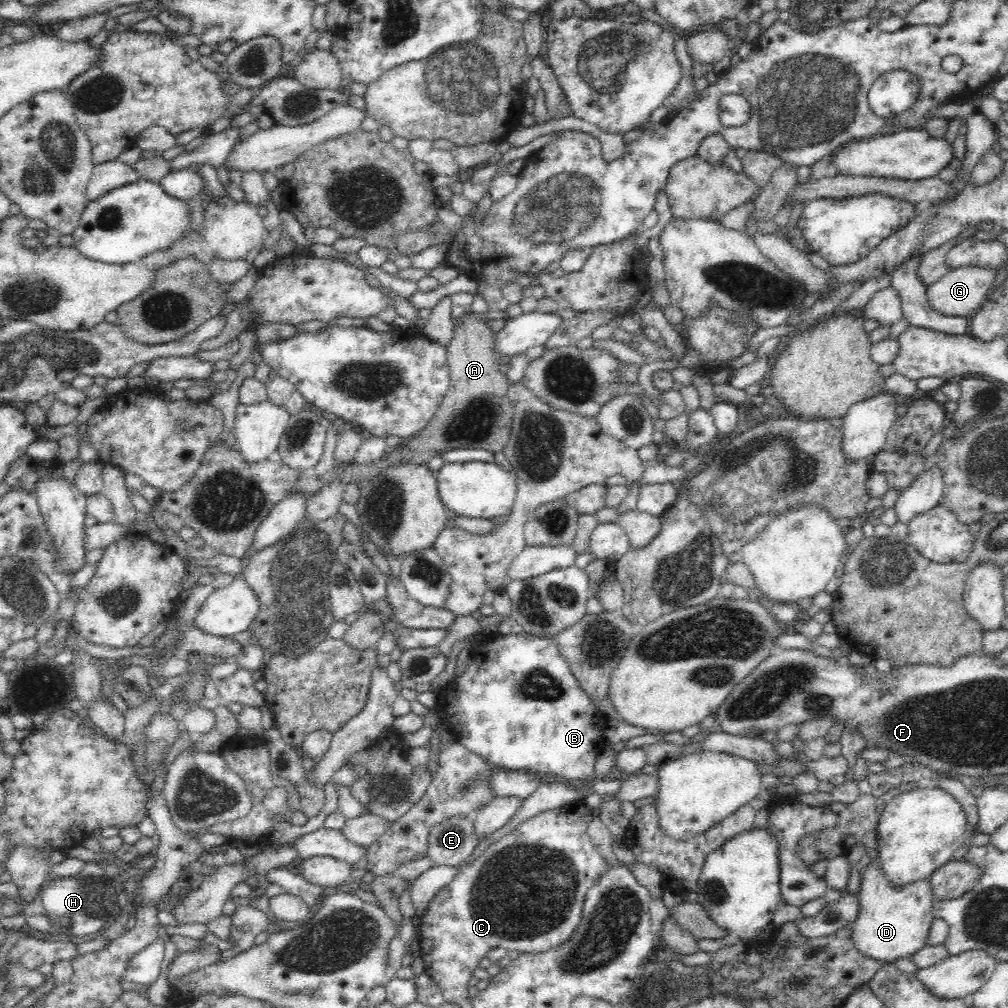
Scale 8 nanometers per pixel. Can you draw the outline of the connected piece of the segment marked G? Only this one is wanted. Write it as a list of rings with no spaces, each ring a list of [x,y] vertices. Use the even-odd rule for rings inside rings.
[[[968,264],[949,270],[940,280],[927,286],[927,297],[931,307],[940,314],[951,317],[965,317],[977,310],[986,301],[986,296],[994,288],[997,268]]]

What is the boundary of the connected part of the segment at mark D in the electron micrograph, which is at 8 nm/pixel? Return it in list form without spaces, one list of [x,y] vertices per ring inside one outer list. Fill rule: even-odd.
[[[870,862],[861,877],[859,891],[860,911],[853,923],[852,940],[864,956],[893,963],[896,958],[908,958],[926,945],[926,936],[932,922],[935,902],[932,884],[928,879],[916,880],[907,886],[896,886],[884,875],[877,862]]]

